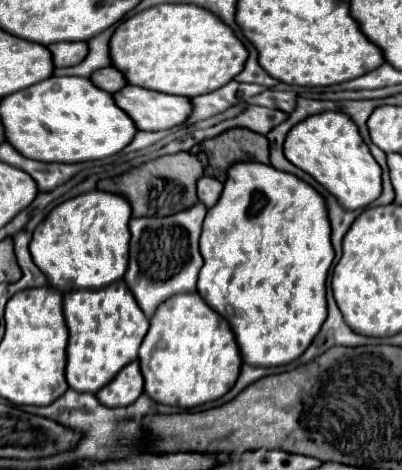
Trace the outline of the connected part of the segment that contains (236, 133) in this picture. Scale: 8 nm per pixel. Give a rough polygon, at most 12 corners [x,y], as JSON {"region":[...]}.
{"region":[[247,128],[205,140],[211,176],[237,162],[269,164],[269,140]]}

